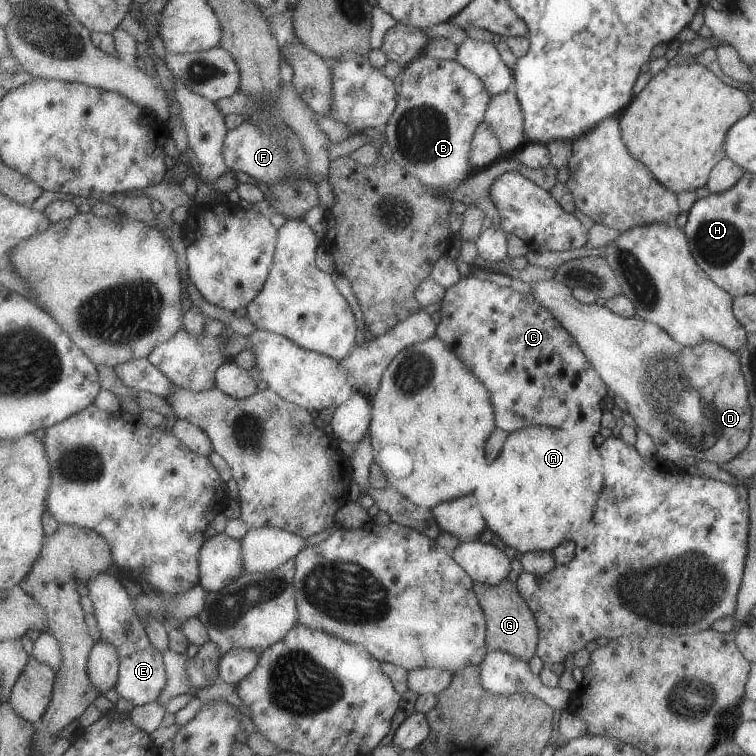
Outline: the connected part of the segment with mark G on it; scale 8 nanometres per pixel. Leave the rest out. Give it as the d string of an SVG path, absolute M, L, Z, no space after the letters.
M503 578L495 586L475 583L476 598L479 600L481 610L487 626L486 644L488 651L503 650L513 654L515 658L528 662L536 652L536 642L538 637L536 617L529 610L528 603L516 588L516 583L507 578Z

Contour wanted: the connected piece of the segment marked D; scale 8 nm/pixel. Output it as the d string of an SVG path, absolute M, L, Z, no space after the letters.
M556 280L530 282L531 295L539 306L549 310L553 318L569 332L579 350L594 367L597 376L607 389L623 398L635 428L643 430L655 447L655 457L676 464L681 458L691 456L695 462L726 463L739 454L751 437L751 406L747 386L739 364L739 353L725 350L723 346L703 340L695 346L683 346L671 340L662 328L654 323L613 314L596 303L584 305L577 302L570 289Z

